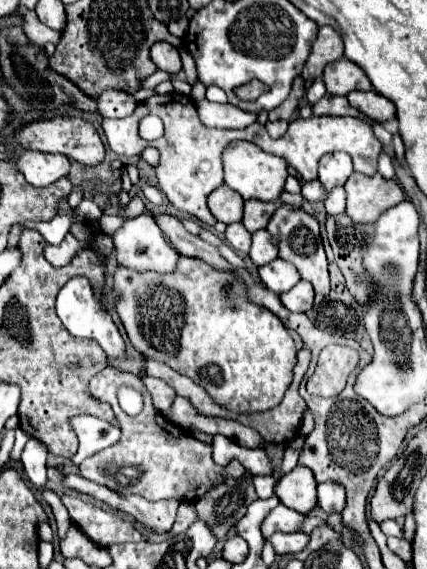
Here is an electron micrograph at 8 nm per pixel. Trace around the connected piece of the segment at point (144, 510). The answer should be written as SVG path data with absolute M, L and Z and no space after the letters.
M69 473L63 477L63 485L83 493L83 495L93 495L99 501L105 501L109 507L123 511L127 515L131 515L135 521L139 521L143 527L151 529L153 533L167 533L173 523L175 523L175 515L177 515L177 501L163 501L163 503L151 503L139 495L121 495L117 491L111 491L107 487L101 487L97 483L91 483L89 479Z

